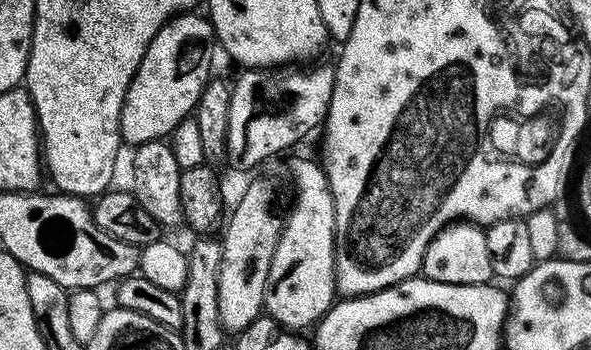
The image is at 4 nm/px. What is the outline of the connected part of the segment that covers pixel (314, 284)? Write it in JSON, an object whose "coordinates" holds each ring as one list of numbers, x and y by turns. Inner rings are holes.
{"coordinates":[[299,162,295,166,295,207,290,207,289,213,286,215,283,231,279,237,277,244,277,252,273,252,273,264,269,268,269,280,265,288,265,296,263,297,263,305,266,313,280,326,291,332,303,332,306,326,314,327,319,319,327,315,328,310,335,305,337,301,337,291,335,288,335,201,331,195,331,185,327,182,327,171,322,165,319,166,315,162]]}

